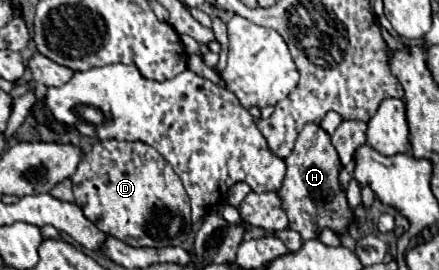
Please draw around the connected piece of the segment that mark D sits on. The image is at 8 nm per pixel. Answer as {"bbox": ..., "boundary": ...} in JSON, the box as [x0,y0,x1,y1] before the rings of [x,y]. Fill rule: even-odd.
{"bbox":[72,142,190,246],"boundary":[[[96,142],[72,174],[76,204],[102,232],[130,246],[184,246],[190,232],[190,198],[170,162],[144,142]]]}

